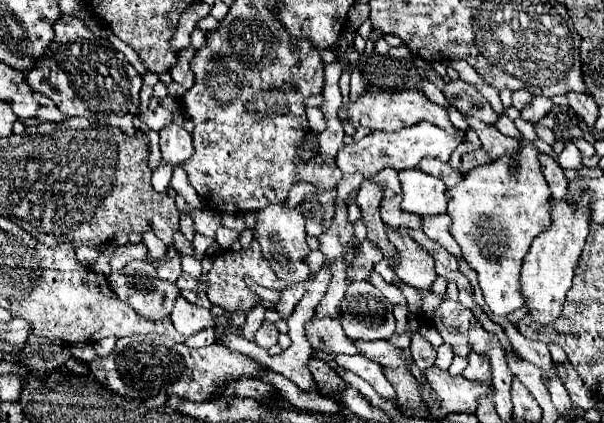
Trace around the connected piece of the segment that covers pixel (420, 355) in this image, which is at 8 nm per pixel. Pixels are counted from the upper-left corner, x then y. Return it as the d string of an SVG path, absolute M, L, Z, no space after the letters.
M413 331L411 335L411 353L413 353L413 359L419 368L427 367L428 364L432 364L435 361L435 349L433 345L419 333L419 331Z

